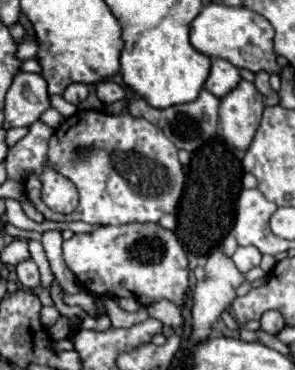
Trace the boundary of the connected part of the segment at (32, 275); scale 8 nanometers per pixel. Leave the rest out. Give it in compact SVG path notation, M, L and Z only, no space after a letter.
M32 259L22 261L20 265L16 265L16 273L18 273L18 279L24 287L28 287L28 289L40 287L40 271L38 271L38 267Z

